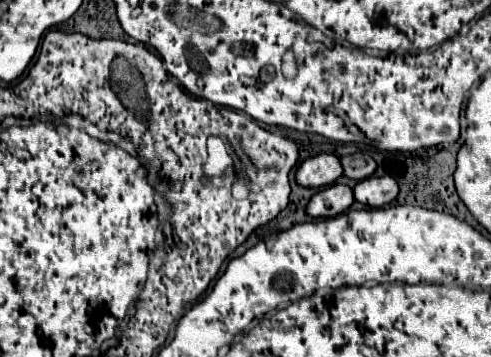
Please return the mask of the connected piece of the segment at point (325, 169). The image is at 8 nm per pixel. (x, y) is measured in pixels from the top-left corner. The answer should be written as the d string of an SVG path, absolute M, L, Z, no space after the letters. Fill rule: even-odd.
M331 153L309 157L297 169L297 183L303 187L325 187L335 183L343 175L339 157Z

